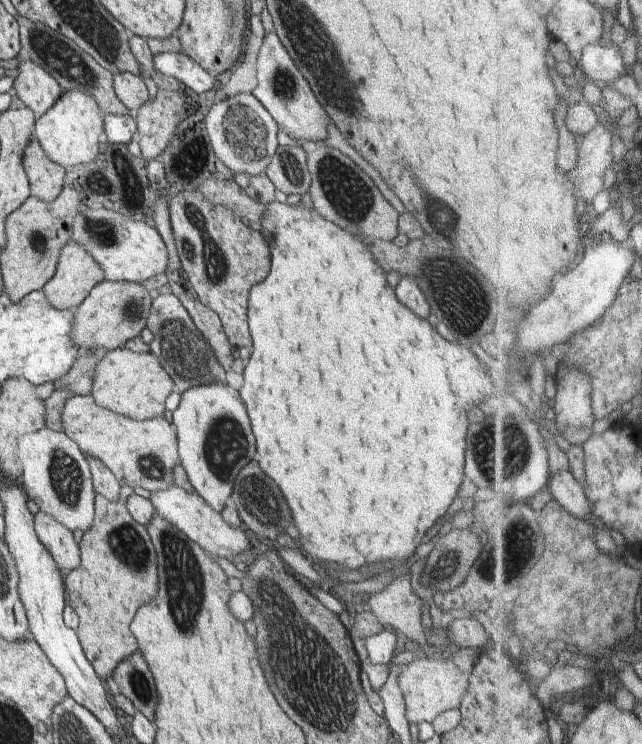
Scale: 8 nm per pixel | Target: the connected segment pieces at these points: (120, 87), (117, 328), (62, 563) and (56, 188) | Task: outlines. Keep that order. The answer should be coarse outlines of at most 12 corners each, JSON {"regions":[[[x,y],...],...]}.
{"regions":[[[116,73],[118,100],[135,114],[149,100],[139,76]],[[100,281],[74,310],[81,351],[124,347],[146,326],[141,283]],[[39,511],[34,527],[62,577],[80,566],[80,544],[54,516]],[[33,135],[23,152],[31,196],[52,202],[65,169]]]}

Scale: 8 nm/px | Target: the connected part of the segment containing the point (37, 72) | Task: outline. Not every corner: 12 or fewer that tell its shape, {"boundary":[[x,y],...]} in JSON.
{"boundary":[[23,55],[12,90],[36,117],[62,94],[58,81]]}

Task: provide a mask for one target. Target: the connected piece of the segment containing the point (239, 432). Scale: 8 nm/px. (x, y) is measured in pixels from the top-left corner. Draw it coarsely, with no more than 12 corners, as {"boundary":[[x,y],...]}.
{"boundary":[[220,374],[172,413],[180,464],[221,512],[257,460],[239,391]]}

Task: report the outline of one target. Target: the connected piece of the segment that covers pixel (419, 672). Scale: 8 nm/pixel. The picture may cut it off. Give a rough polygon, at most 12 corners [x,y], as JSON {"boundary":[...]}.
{"boundary":[[450,655],[403,666],[409,724],[459,708],[468,674]]}

